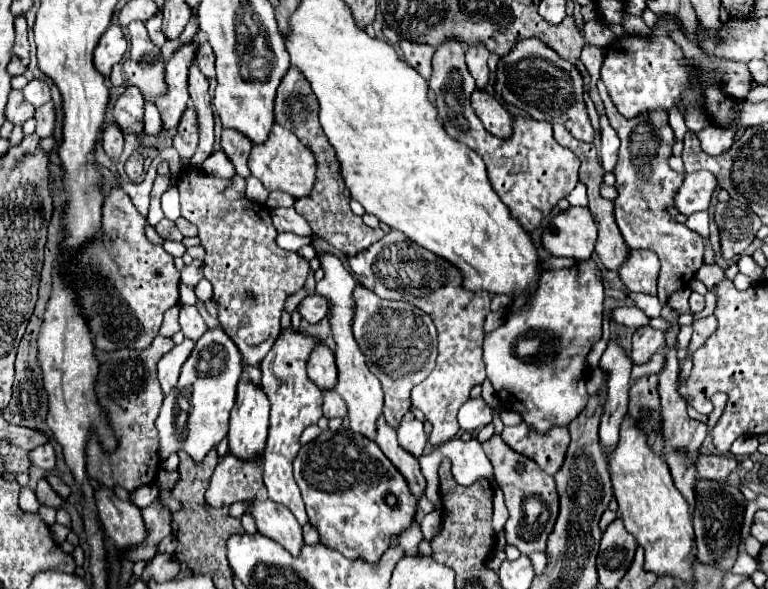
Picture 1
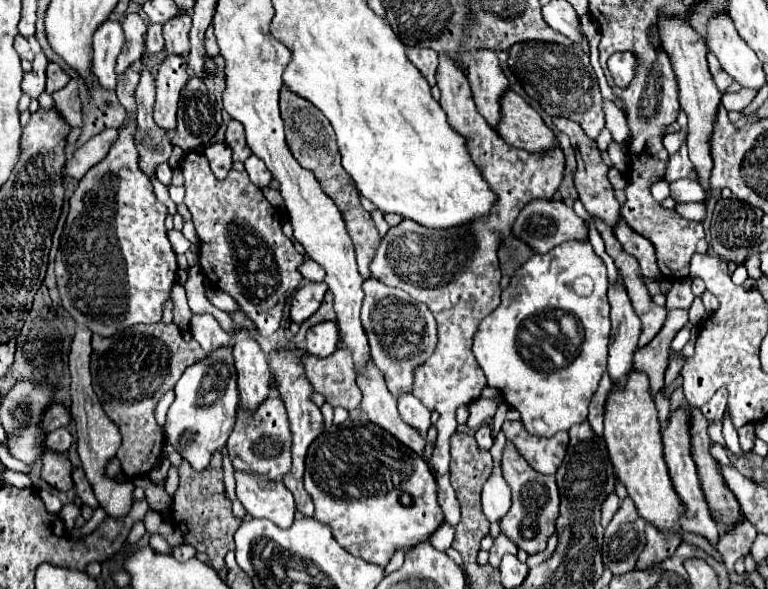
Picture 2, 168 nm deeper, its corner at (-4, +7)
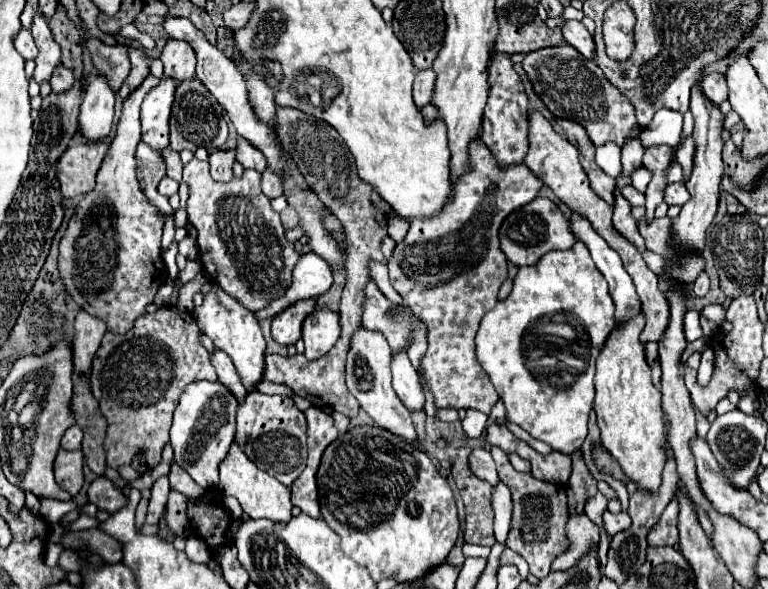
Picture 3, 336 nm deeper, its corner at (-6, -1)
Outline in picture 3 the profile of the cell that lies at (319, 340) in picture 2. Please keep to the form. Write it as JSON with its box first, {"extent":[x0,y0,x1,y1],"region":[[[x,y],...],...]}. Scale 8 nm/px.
{"extent":[303,309,339,359],"region":[[[325,309],[313,311],[303,323],[303,341],[305,341],[305,357],[321,359],[339,339],[339,315]]]}

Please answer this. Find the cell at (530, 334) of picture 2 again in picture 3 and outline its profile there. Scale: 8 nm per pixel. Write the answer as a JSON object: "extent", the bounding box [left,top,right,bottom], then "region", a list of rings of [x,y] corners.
{"extent":[475,241,615,453],"region":[[[577,241],[571,249],[567,251],[551,251],[547,255],[541,257],[539,263],[531,265],[531,267],[519,267],[519,273],[517,277],[513,279],[513,291],[509,293],[507,299],[499,301],[495,305],[495,309],[491,309],[483,319],[481,319],[481,325],[479,325],[479,331],[477,331],[477,337],[475,337],[475,343],[477,343],[477,361],[481,363],[483,371],[489,375],[495,391],[499,393],[499,397],[503,399],[505,403],[505,409],[507,409],[507,419],[521,425],[531,437],[551,445],[555,451],[563,451],[563,453],[573,453],[575,449],[579,449],[587,437],[587,421],[589,421],[589,413],[593,409],[593,399],[595,399],[595,387],[593,387],[593,377],[595,377],[595,361],[607,341],[607,337],[611,335],[613,327],[615,327],[615,319],[613,319],[613,301],[611,301],[611,295],[607,291],[607,281],[605,277],[599,273],[599,269],[595,267],[595,263],[591,261],[591,255],[589,255],[589,249],[587,245],[583,245],[583,241]]]}

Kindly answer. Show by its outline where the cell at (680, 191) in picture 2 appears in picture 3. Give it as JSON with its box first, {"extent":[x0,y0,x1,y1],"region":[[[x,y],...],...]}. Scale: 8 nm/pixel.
{"extent":[665,183,691,205],"region":[[[675,183],[675,185],[667,185],[667,189],[665,189],[665,203],[669,203],[669,205],[685,205],[687,201],[691,199],[691,195],[689,195],[689,191],[687,191],[687,187],[683,185],[683,183]]]}

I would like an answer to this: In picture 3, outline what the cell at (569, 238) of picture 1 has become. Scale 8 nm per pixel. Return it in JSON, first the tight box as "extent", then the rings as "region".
{"extent":[501,197,577,267],"region":[[[537,197],[529,205],[523,205],[515,213],[511,213],[503,225],[501,225],[501,249],[507,255],[507,259],[519,267],[523,265],[535,265],[545,253],[553,249],[571,249],[577,241],[569,219],[559,211],[559,207],[549,201],[547,197]]]}

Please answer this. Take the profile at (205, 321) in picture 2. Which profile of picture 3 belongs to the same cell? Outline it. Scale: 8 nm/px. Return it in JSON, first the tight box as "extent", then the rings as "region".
{"extent":[209,349,247,403],"region":[[[215,349],[209,359],[211,359],[211,365],[215,367],[215,371],[217,371],[217,375],[219,375],[219,381],[221,381],[223,385],[227,383],[227,387],[235,393],[237,401],[243,403],[243,397],[247,395],[247,389],[243,389],[243,385],[241,385],[241,381],[239,381],[239,375],[235,373],[235,367],[231,365],[231,359],[227,357],[227,353],[223,353],[221,349]]]}

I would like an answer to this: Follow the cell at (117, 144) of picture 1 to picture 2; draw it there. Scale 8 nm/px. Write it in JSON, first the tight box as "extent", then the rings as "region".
{"extent":[65,129,117,179],"region":[[[107,129],[91,137],[85,145],[75,149],[71,159],[67,161],[65,165],[67,175],[73,179],[81,179],[93,165],[97,165],[109,153],[115,139],[117,139],[117,129]]]}

